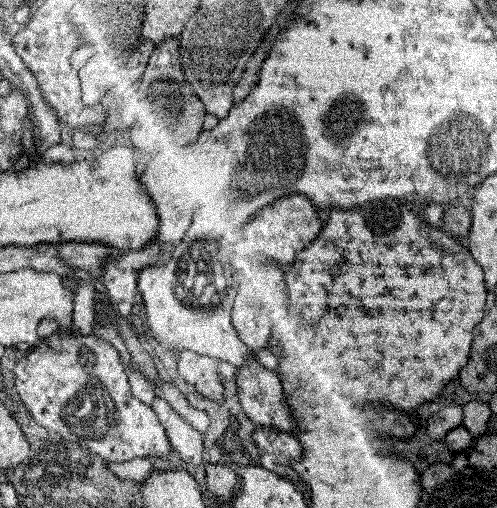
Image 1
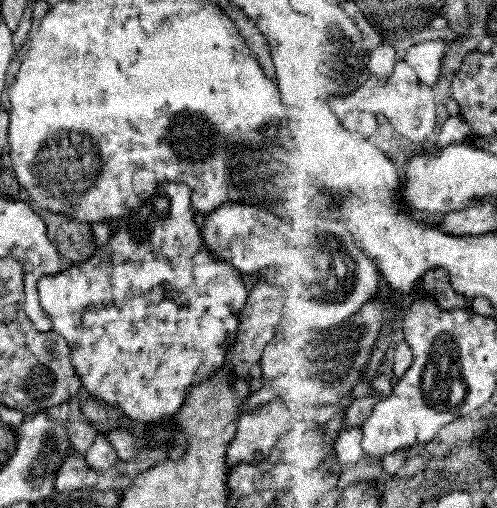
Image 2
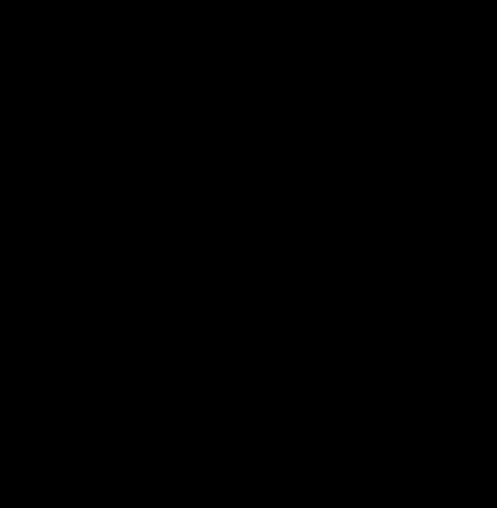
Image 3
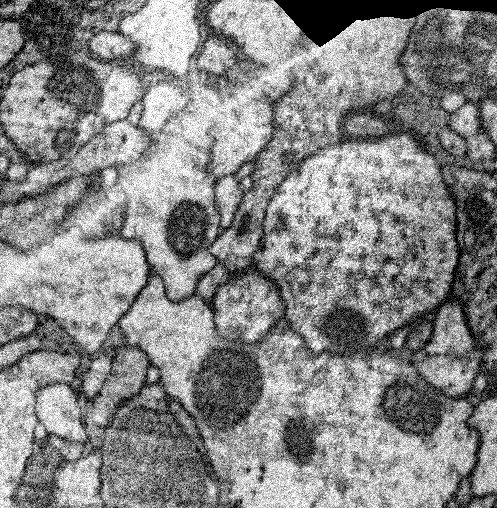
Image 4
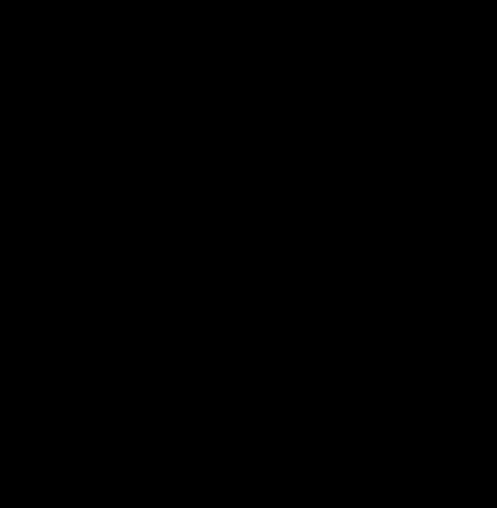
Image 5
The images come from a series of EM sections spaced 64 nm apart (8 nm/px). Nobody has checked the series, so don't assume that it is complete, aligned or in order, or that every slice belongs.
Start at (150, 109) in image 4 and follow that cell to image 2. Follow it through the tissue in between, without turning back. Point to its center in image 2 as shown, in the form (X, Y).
(350, 450)

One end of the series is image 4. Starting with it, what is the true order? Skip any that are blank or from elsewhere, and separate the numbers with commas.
4, 1, 2

